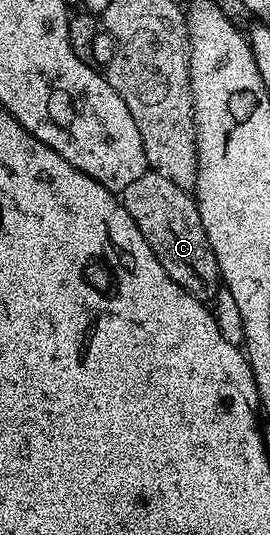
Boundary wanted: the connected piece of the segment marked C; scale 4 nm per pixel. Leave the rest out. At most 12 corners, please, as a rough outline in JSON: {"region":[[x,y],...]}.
{"region":[[149,169],[122,202],[194,298],[222,280],[195,198]]}

